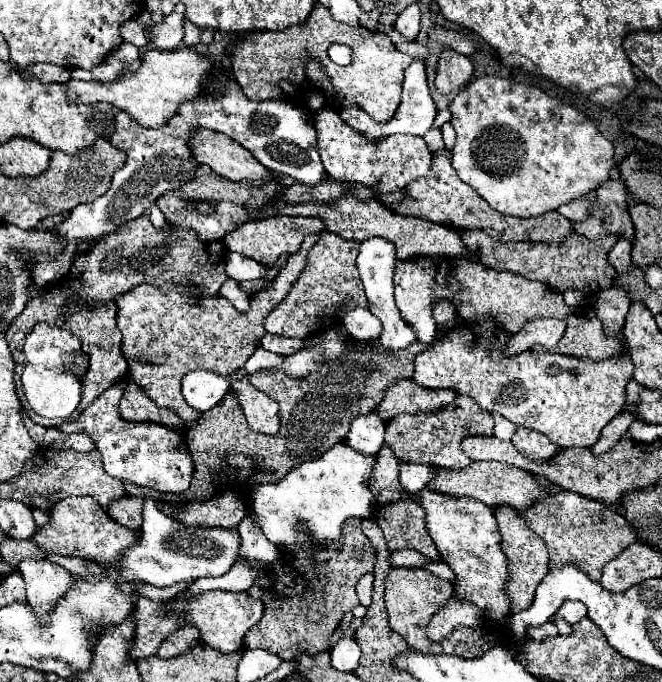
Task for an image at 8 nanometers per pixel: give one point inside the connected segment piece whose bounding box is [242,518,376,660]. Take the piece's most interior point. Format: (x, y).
(299, 619)

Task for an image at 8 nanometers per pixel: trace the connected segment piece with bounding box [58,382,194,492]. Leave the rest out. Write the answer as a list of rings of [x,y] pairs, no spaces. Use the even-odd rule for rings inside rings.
[[[118,382],[104,390],[74,422],[64,422],[58,426],[62,432],[82,432],[88,434],[102,454],[104,470],[122,480],[124,484],[136,484],[154,488],[158,492],[184,492],[190,486],[194,474],[194,456],[186,444],[186,428],[172,430],[156,422],[128,422],[120,414],[122,392],[126,382]]]

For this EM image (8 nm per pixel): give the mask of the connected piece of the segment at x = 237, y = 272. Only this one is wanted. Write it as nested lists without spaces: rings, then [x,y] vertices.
[[[227,252],[225,267],[229,267],[230,278],[236,279],[237,282],[258,280],[268,274],[268,268],[258,264],[237,252]]]

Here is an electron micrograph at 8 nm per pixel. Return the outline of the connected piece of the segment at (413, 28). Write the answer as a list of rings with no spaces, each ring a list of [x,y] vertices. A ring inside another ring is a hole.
[[[412,4],[410,8],[406,8],[398,20],[396,20],[396,30],[406,38],[406,40],[414,40],[420,32],[420,6]]]

